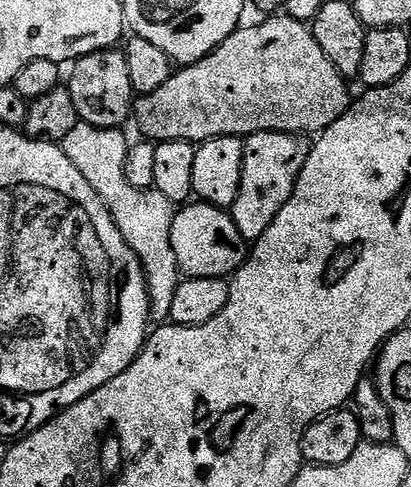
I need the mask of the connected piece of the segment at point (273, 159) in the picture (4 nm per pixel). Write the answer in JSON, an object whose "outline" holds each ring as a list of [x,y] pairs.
{"outline":[[[259,130],[256,134],[249,134],[244,138],[244,159],[242,160],[242,180],[240,191],[230,208],[232,219],[236,221],[236,227],[245,243],[254,244],[266,232],[266,228],[282,212],[282,208],[290,200],[290,196],[296,187],[298,176],[302,172],[304,162],[310,153],[309,143],[303,142],[303,137],[289,134],[280,130]]]}

